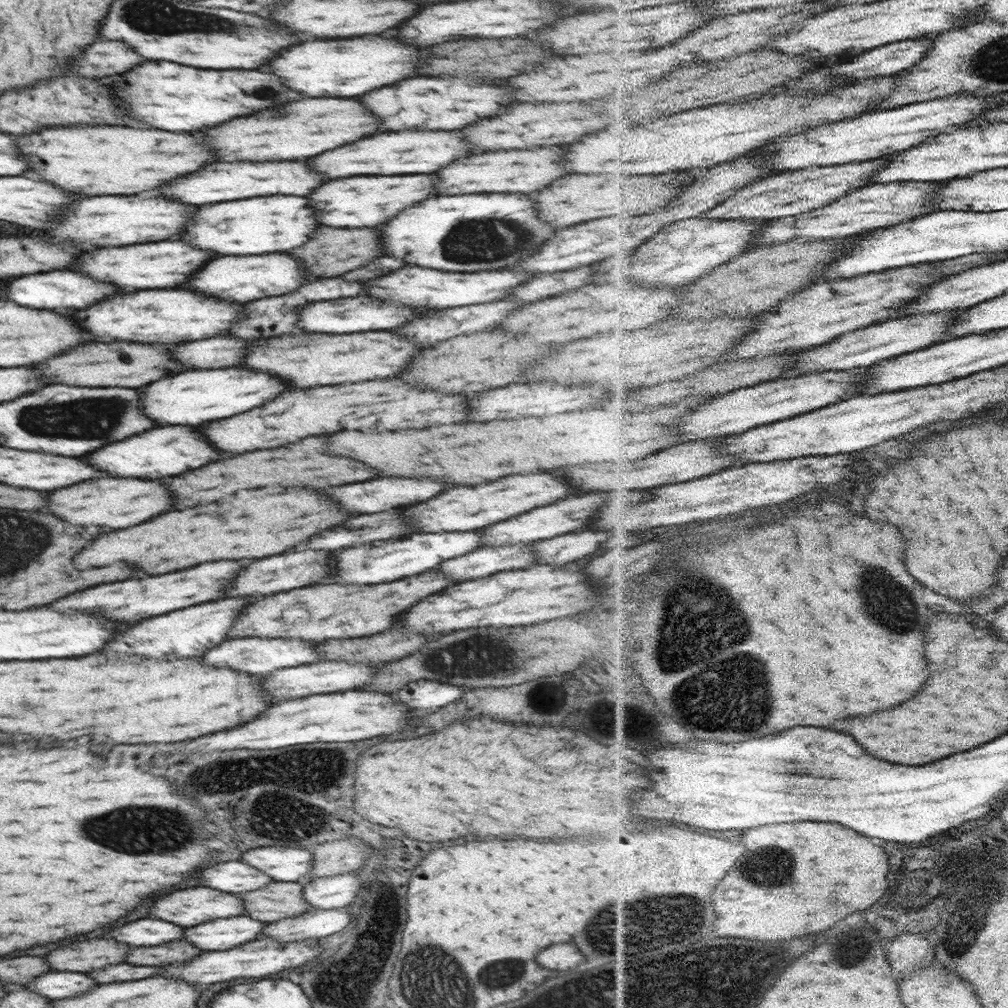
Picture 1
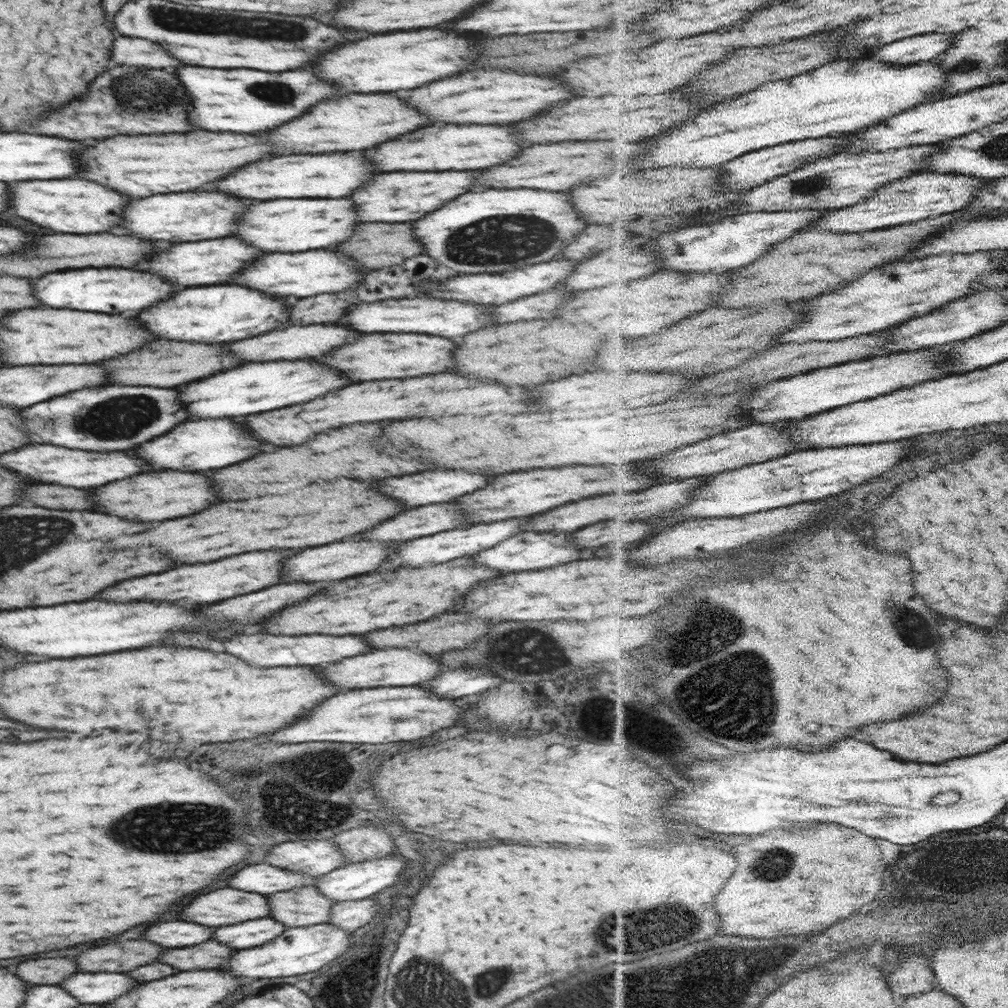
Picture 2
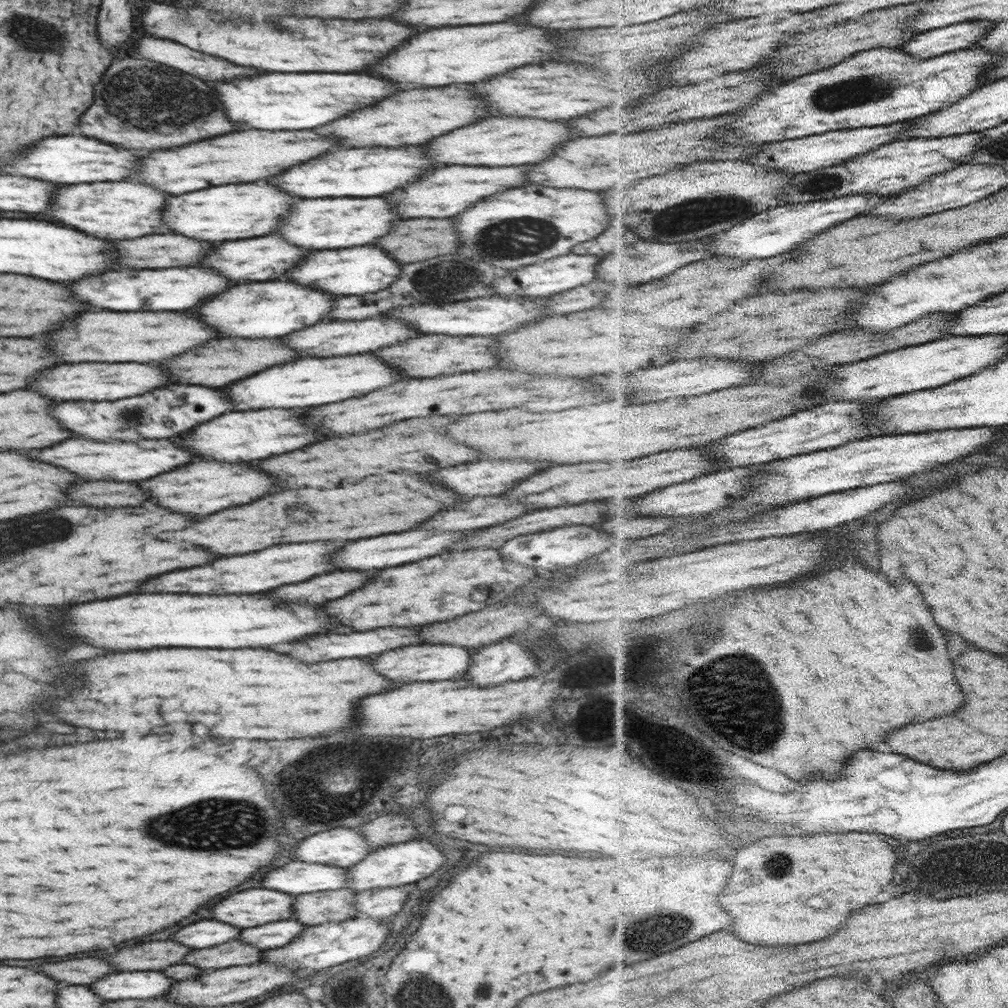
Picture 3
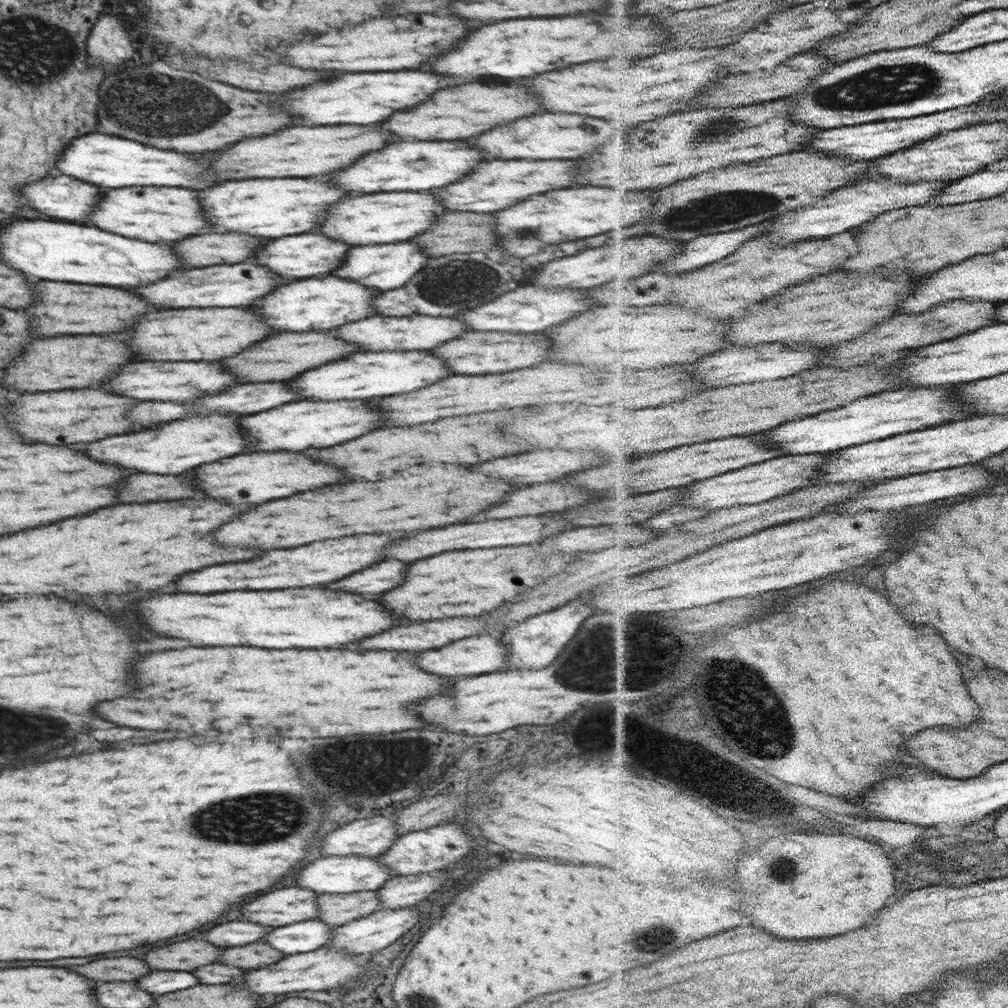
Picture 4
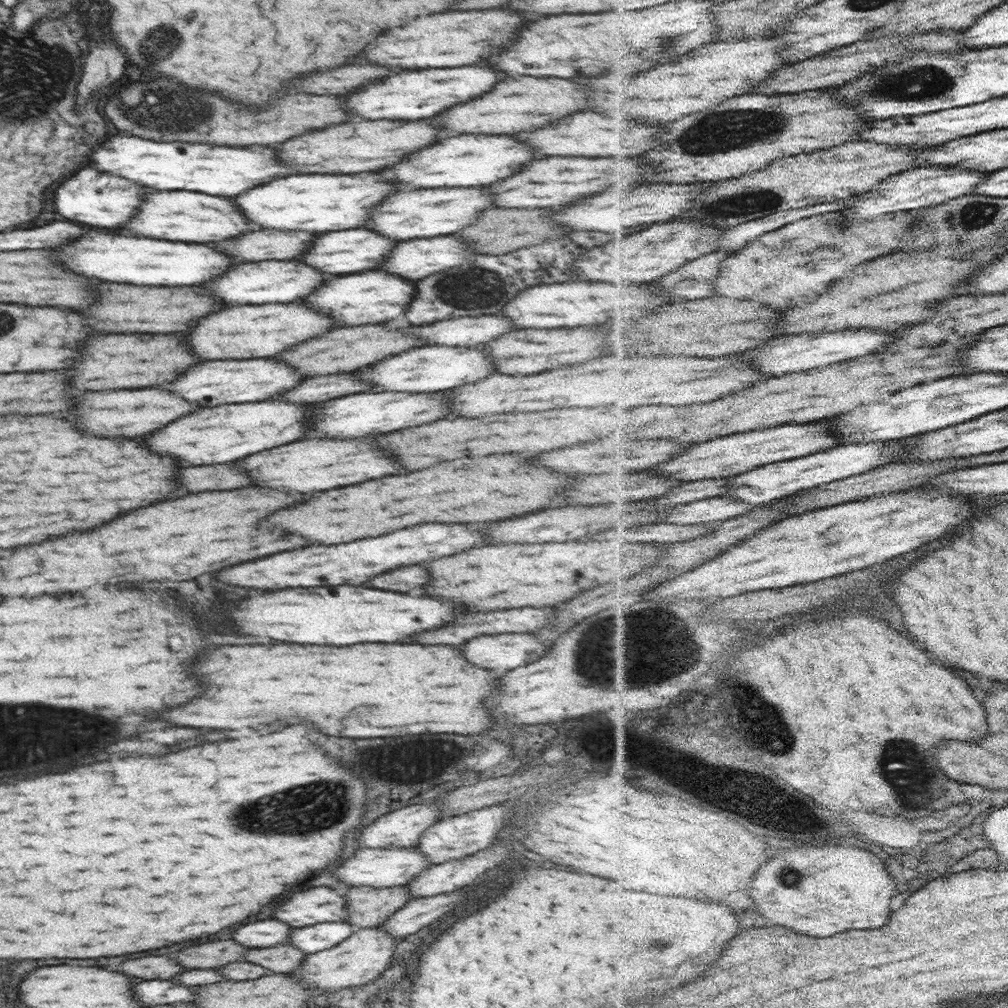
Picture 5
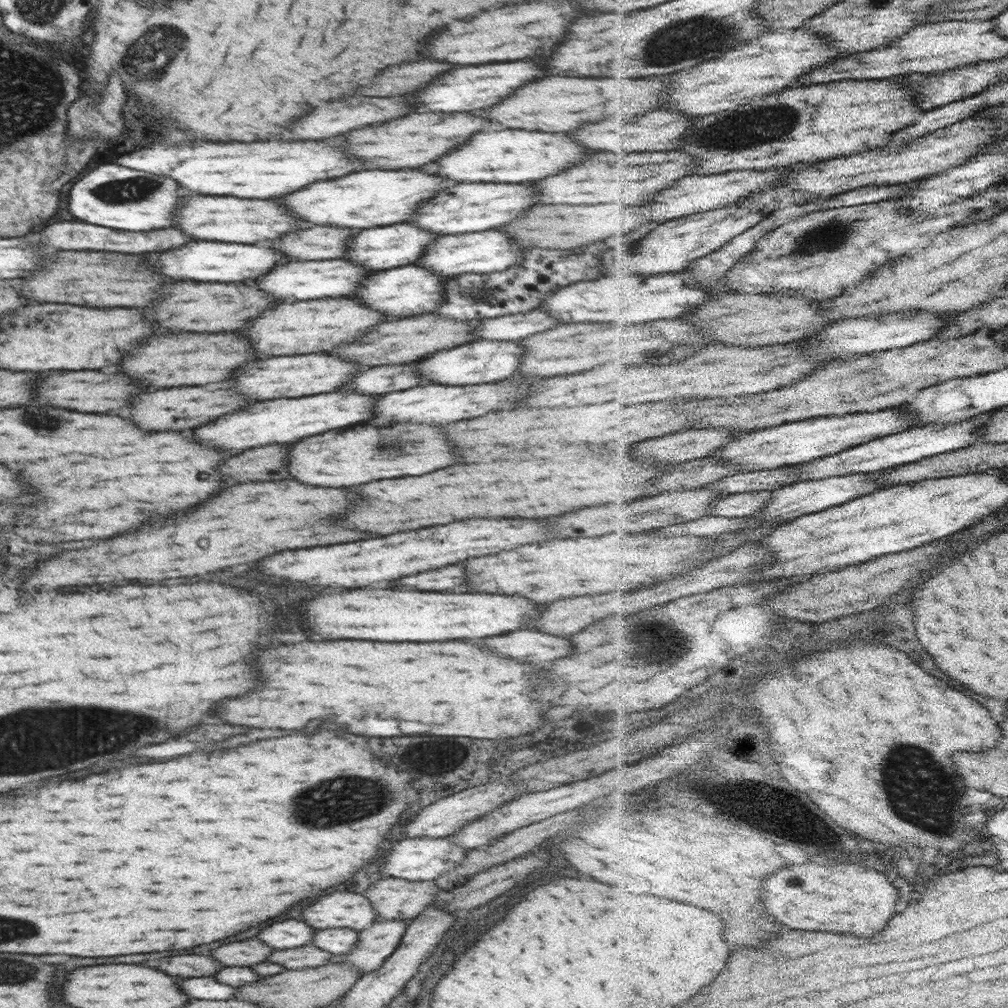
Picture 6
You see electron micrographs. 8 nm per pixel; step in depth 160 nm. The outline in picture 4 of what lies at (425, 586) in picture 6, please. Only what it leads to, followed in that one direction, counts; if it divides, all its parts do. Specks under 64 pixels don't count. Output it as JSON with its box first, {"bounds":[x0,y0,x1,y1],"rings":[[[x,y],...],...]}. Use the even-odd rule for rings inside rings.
{"bounds":[324,560,406,594],"rings":[[[390,560],[390,562],[380,562],[380,564],[374,564],[372,568],[368,570],[360,570],[358,574],[350,574],[338,582],[332,582],[330,586],[324,586],[324,588],[330,588],[330,590],[344,590],[344,592],[356,592],[356,594],[382,594],[386,590],[392,590],[396,588],[402,578],[404,578],[404,572],[406,572],[406,564],[404,562],[398,562],[398,560]]]}

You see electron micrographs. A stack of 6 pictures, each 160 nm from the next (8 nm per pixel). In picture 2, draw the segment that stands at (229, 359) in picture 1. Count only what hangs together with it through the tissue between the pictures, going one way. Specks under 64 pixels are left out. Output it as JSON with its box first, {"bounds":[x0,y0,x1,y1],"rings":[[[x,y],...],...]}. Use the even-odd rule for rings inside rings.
{"bounds":[222,326,358,362],"rings":[[[290,326],[286,330],[274,330],[270,334],[258,336],[258,338],[248,338],[242,342],[230,342],[222,344],[230,352],[234,352],[236,358],[246,360],[246,362],[268,362],[268,360],[302,360],[302,358],[312,358],[326,354],[334,350],[336,346],[342,346],[344,342],[356,338],[358,332],[348,330],[344,326]]]}

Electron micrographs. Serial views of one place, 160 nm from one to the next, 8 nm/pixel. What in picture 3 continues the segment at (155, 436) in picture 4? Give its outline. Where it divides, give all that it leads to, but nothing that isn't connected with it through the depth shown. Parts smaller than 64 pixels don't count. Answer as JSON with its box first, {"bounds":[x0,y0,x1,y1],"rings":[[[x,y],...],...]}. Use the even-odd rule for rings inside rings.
{"bounds":[32,438,196,482],"rings":[[[166,438],[166,440],[142,440],[134,446],[134,442],[94,442],[94,440],[64,440],[58,446],[50,446],[44,450],[34,450],[32,454],[38,454],[42,462],[50,462],[58,468],[66,468],[74,474],[88,474],[82,476],[82,480],[116,480],[116,482],[136,482],[146,480],[152,476],[158,476],[162,472],[170,472],[178,466],[184,466],[188,462],[196,462],[196,456],[190,456],[188,452],[180,452],[180,440],[178,438]]]}

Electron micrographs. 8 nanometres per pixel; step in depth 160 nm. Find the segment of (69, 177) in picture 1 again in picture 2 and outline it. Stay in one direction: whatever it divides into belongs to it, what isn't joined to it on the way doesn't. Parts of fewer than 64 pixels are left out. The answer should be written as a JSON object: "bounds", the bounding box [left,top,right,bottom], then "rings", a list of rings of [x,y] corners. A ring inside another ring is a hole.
{"bounds":[78,132,274,198],"rings":[[[186,132],[186,134],[158,134],[158,136],[118,136],[118,138],[106,138],[102,142],[96,142],[94,146],[84,146],[80,154],[82,172],[78,174],[84,180],[102,182],[102,186],[110,186],[112,190],[118,190],[120,194],[128,194],[134,198],[146,198],[154,194],[168,194],[168,192],[186,192],[200,188],[208,182],[224,178],[228,172],[238,170],[240,166],[248,162],[256,162],[262,158],[272,156],[274,150],[270,142],[250,136],[250,134],[222,134],[222,132]]]}

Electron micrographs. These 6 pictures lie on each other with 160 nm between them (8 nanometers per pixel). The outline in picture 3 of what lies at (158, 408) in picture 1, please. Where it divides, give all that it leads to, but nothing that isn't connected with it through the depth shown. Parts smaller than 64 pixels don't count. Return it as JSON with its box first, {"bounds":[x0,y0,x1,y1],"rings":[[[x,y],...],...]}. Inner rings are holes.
{"bounds":[222,354,406,410],"rings":[[[354,354],[338,358],[298,358],[294,362],[262,370],[262,374],[254,374],[252,378],[244,378],[242,382],[234,382],[222,390],[228,394],[230,400],[234,400],[236,410],[306,408],[312,404],[320,406],[328,402],[340,402],[352,396],[362,396],[366,392],[384,388],[402,379],[406,378],[402,378],[394,368],[382,364],[373,354]]]}

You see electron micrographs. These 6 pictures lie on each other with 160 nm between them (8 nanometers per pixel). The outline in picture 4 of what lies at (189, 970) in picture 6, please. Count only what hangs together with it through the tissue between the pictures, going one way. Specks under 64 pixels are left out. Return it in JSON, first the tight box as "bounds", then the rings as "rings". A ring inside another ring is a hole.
{"bounds":[70,958,150,982],"rings":[[[138,958],[94,960],[84,966],[70,966],[70,970],[78,970],[78,974],[82,976],[92,980],[102,980],[102,982],[130,982],[150,972],[148,964]]]}

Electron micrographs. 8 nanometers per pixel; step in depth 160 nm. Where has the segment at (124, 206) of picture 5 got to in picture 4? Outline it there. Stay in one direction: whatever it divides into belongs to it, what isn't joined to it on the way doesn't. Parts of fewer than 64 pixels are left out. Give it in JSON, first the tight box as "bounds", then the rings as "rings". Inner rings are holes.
{"bounds":[20,176,100,222],"rings":[[[70,176],[42,178],[20,190],[22,202],[30,208],[60,220],[82,222],[100,200],[100,188]]]}

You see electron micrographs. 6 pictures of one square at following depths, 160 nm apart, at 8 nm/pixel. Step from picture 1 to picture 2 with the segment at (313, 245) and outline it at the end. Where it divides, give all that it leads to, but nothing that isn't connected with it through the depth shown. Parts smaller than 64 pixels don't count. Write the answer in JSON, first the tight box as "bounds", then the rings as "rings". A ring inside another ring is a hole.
{"bounds":[330,222,426,270],"rings":[[[406,222],[402,224],[360,224],[350,240],[338,246],[332,246],[330,250],[334,250],[336,254],[350,254],[350,258],[354,258],[360,266],[370,268],[370,270],[378,270],[378,268],[392,266],[392,264],[402,264],[407,258],[426,252],[426,248],[414,240],[412,226]]]}

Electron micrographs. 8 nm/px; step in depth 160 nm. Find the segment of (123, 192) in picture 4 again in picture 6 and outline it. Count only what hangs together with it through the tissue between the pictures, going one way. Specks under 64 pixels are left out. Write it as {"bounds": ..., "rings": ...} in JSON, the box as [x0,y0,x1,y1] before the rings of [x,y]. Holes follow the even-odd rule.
{"bounds":[176,196,307,244],"rings":[[[186,196],[176,210],[176,228],[196,240],[212,240],[234,244],[267,243],[283,234],[307,227],[307,223],[292,216],[272,200],[242,200],[224,196]]]}

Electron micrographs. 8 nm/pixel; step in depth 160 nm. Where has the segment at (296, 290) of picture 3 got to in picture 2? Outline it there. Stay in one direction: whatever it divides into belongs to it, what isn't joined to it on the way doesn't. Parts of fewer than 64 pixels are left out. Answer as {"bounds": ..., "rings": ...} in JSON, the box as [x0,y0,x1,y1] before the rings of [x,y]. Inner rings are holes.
{"bounds":[134,286,288,344],"rings":[[[196,286],[196,288],[180,290],[176,296],[172,294],[166,302],[160,302],[158,306],[150,306],[150,310],[144,310],[144,312],[136,314],[134,318],[138,318],[138,322],[144,322],[144,326],[160,338],[210,344],[210,342],[234,342],[234,340],[244,340],[244,338],[252,338],[258,334],[266,334],[266,332],[282,326],[284,316],[288,320],[286,304],[282,298],[274,298],[274,296],[262,294],[258,290],[248,290],[248,288],[244,290],[242,286]]]}

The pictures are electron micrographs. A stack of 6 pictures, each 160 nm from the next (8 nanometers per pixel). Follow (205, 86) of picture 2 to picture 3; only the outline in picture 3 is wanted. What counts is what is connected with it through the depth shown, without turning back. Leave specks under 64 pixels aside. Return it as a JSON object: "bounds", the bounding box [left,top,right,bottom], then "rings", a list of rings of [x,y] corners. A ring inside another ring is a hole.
{"bounds":[214,74,396,130],"rings":[[[262,74],[214,84],[228,118],[256,130],[306,130],[370,106],[396,92],[392,82],[366,74]]]}

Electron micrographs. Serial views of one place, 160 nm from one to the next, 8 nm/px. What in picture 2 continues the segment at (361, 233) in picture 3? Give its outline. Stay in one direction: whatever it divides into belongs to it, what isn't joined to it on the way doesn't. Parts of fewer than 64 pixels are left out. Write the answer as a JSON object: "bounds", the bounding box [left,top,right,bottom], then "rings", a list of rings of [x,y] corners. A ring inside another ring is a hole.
{"bounds":[234,198,354,252],"rings":[[[286,198],[248,206],[234,236],[264,252],[304,252],[344,242],[352,228],[354,208],[348,198]]]}

